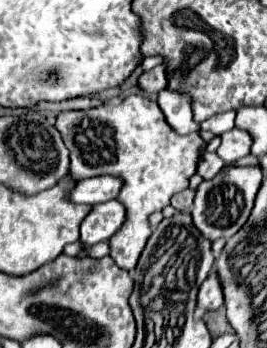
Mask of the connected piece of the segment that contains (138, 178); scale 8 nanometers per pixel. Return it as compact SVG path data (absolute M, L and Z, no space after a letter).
M131 95L121 103L105 103L87 111L61 113L55 127L71 153L71 175L75 179L93 175L123 177L125 185L119 193L119 201L127 209L127 223L109 241L111 259L125 271L133 271L151 237L149 215L167 207L175 193L189 187L189 179L197 171L199 149L207 143L199 131L175 135L175 131L167 127L159 105L141 95Z

